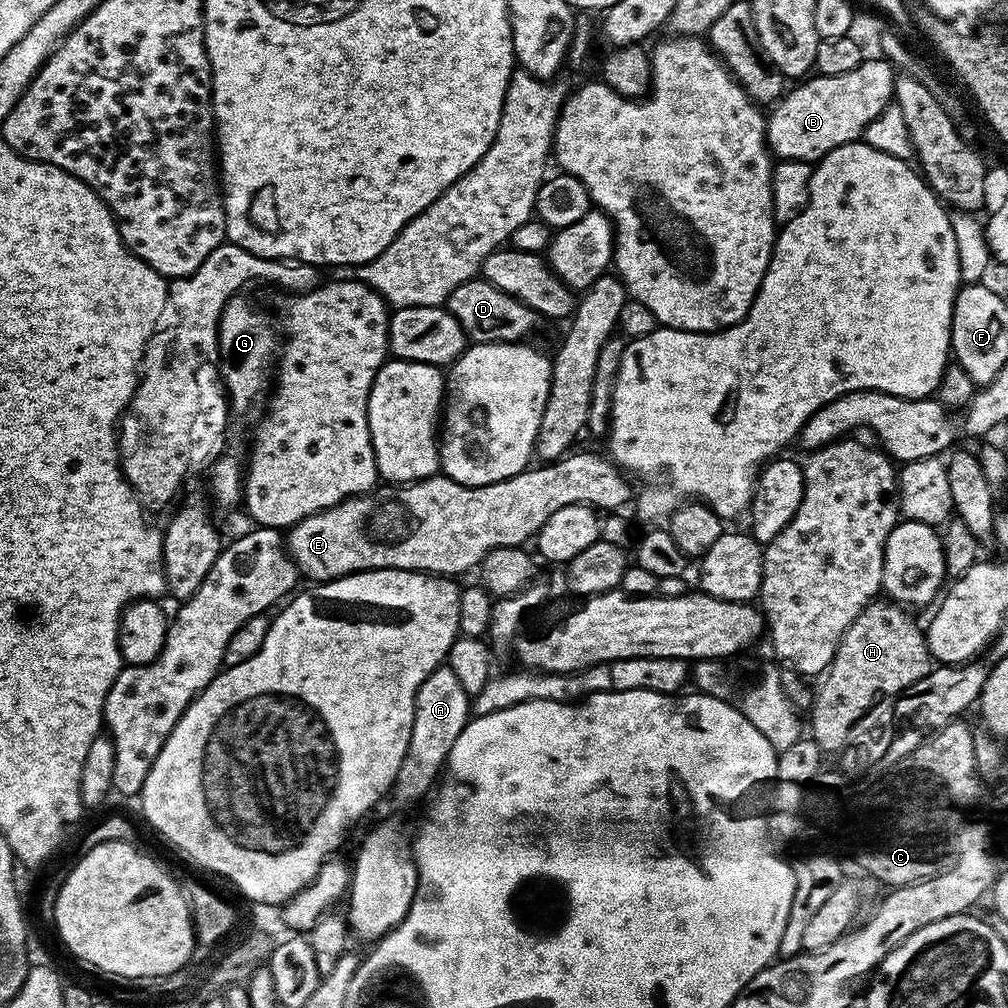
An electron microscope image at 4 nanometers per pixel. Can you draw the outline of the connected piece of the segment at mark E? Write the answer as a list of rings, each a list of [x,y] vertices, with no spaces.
[[[580,451],[536,466],[540,468],[532,466],[516,476],[473,488],[469,484],[454,482],[443,474],[427,476],[425,480],[416,480],[412,484],[377,486],[371,492],[352,496],[341,504],[315,512],[293,524],[286,532],[288,555],[296,564],[299,575],[309,576],[312,582],[336,580],[352,572],[372,572],[376,568],[459,577],[459,572],[468,572],[471,568],[473,571],[484,561],[486,554],[490,554],[490,550],[502,546],[527,545],[540,531],[546,518],[550,518],[554,510],[562,510],[562,506],[591,504],[597,510],[620,510],[631,496],[633,499],[634,488],[632,492],[628,485],[629,477],[607,455],[595,456],[592,452]]]

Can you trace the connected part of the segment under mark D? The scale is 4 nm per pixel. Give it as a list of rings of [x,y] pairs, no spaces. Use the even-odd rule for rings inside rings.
[[[473,278],[462,282],[462,286],[454,286],[454,290],[448,295],[446,307],[450,314],[454,314],[454,318],[458,318],[465,337],[472,344],[510,344],[523,341],[535,330],[536,320],[538,321],[538,314],[534,309],[518,298],[498,290],[498,286],[483,278]]]

